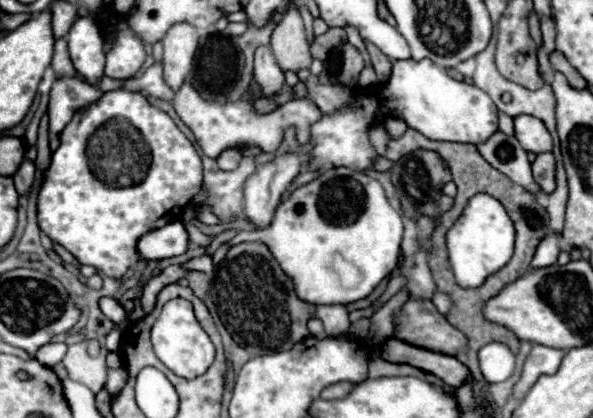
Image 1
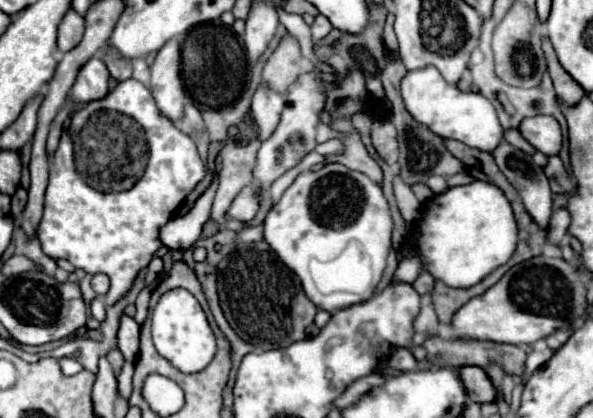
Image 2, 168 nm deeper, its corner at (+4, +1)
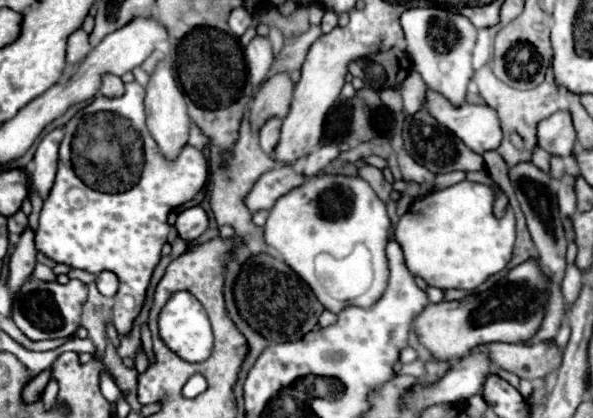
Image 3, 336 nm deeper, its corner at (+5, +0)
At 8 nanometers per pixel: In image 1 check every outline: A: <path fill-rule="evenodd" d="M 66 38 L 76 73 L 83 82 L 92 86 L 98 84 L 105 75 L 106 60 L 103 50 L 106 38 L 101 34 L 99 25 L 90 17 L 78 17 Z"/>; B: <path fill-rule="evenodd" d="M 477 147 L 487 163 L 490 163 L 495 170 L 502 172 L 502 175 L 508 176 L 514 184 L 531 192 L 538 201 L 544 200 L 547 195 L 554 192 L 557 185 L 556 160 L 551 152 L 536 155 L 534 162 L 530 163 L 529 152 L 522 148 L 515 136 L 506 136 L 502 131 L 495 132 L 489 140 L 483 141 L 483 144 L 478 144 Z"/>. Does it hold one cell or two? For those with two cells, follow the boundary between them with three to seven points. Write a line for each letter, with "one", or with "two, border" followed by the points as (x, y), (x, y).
A: one
B: two, border (531, 163), (532, 177), (546, 195)

